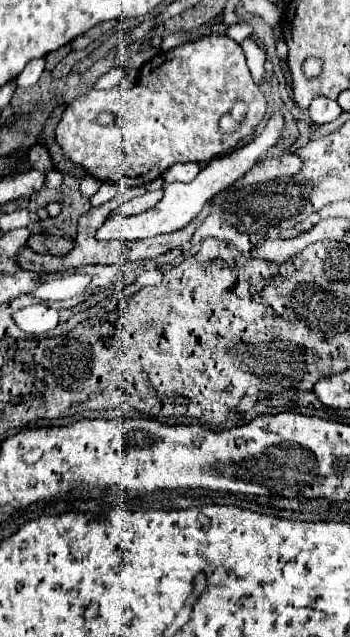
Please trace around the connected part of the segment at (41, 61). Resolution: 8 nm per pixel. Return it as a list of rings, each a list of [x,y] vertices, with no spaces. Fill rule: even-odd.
[[[45,56],[31,60],[31,64],[27,64],[25,70],[17,76],[17,86],[25,86],[25,88],[33,86],[41,78],[43,70],[45,70]]]

